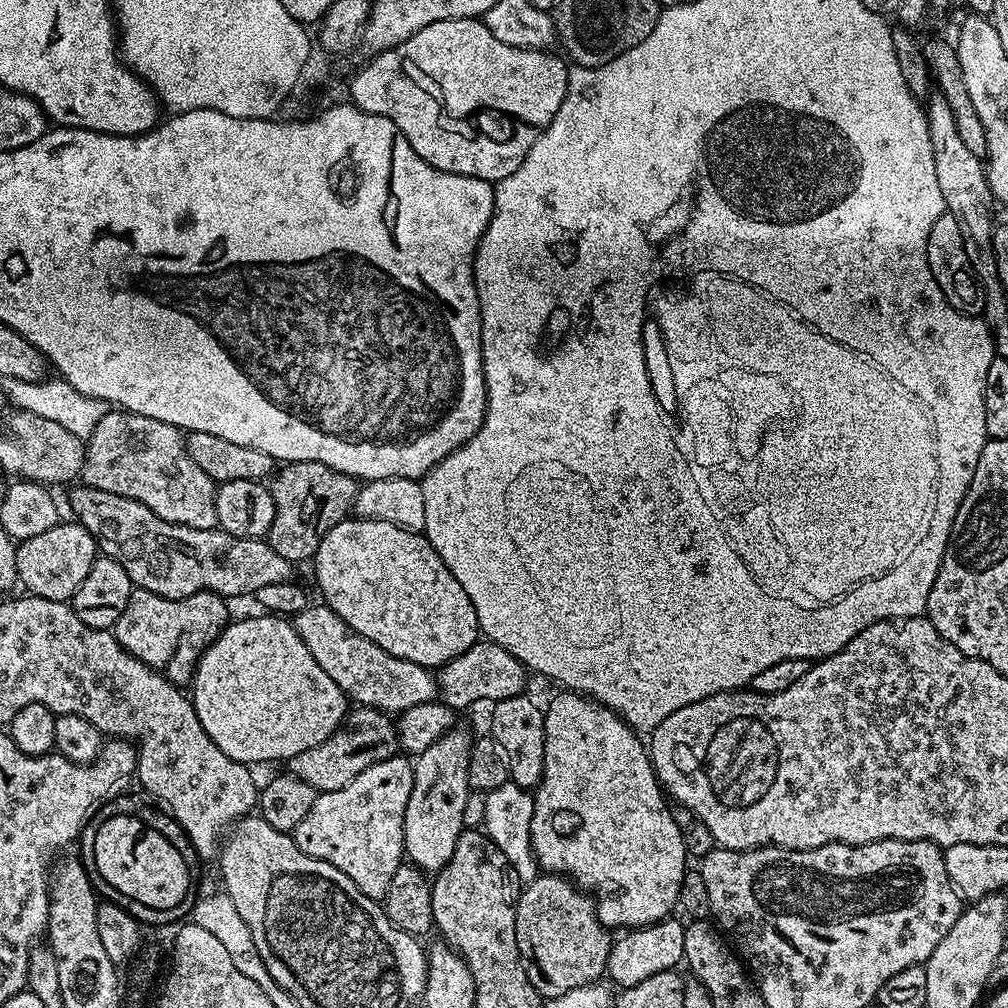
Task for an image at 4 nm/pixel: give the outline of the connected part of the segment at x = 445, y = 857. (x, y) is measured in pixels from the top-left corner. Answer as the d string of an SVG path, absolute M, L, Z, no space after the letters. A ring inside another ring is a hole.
M457 726L442 734L430 750L415 757L412 773L414 790L410 790L410 802L406 802L404 819L404 854L417 868L435 874L450 862L454 846L465 831L463 811L468 793L468 759L472 749L473 733Z

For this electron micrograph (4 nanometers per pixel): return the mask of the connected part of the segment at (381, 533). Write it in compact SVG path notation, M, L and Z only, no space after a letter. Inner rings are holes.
M349 518L338 522L338 526L331 528L326 534L326 538L322 538L314 557L315 564L316 584L320 587L321 594L324 595L321 596L323 603L327 604L330 610L334 610L334 614L338 614L338 618L342 618L342 622L346 622L346 626L350 626L350 630L362 634L362 638L370 638L370 642L374 642L374 646L382 646L382 650L386 650L386 654L394 654L394 658L406 658L406 662L414 662L429 670L439 670L446 662L466 654L466 650L470 650L470 646L474 646L481 639L478 614L474 614L474 606L470 606L470 597L466 595L466 590L462 590L458 578L454 578L454 574L450 574L450 570L446 570L446 562L442 562L442 558L438 558L438 550L434 550L434 546L430 546L427 536L419 532L411 532L390 522Z

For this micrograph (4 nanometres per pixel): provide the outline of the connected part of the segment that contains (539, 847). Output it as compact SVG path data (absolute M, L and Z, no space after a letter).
M560 690L560 693L544 708L544 765L542 766L542 778L534 789L532 797L534 814L530 818L532 854L536 857L537 865L545 873L567 876L577 888L591 890L594 893L596 917L609 930L631 930L669 919L673 915L672 907L674 909L677 907L679 890L685 871L689 867L688 863L690 863L686 846L682 846L682 833L678 831L678 822L674 822L672 808L666 799L666 793L660 787L656 771L652 769L652 757L649 749L646 747L645 741L643 744L639 739L643 740L636 729L631 728L625 720L621 720L612 709L607 708L599 700L593 700L592 697L579 692Z

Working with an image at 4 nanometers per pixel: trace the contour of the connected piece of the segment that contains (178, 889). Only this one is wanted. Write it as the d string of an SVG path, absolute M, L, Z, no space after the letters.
M136 814L112 816L97 823L95 829L94 862L114 890L142 902L142 906L180 908L183 905L190 873L182 854L178 854L158 830L150 830Z

